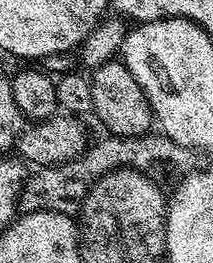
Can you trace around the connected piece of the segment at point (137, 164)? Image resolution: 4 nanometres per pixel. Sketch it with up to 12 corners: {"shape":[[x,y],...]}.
{"shape":[[150,131],[105,135],[30,172],[21,213],[80,214],[116,169],[158,183],[194,172],[194,150]]}

